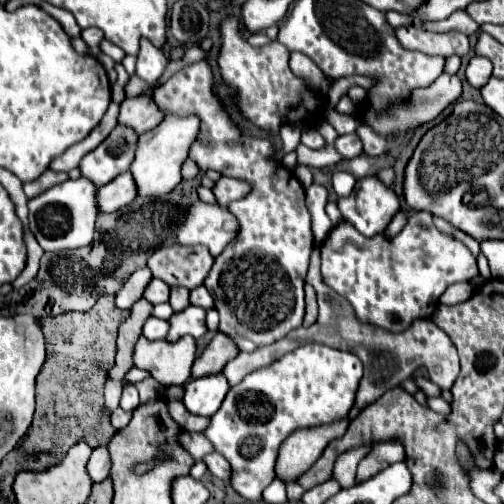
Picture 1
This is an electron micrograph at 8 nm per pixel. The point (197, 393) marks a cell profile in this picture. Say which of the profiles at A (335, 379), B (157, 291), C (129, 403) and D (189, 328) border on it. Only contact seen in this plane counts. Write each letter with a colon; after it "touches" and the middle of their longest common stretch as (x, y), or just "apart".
A: touches (221, 403)
B: apart
C: apart
D: apart

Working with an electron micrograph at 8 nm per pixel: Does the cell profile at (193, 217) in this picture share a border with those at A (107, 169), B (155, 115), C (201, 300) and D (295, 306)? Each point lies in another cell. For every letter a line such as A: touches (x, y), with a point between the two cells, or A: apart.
A: apart
B: apart
C: apart
D: touches (237, 231)

